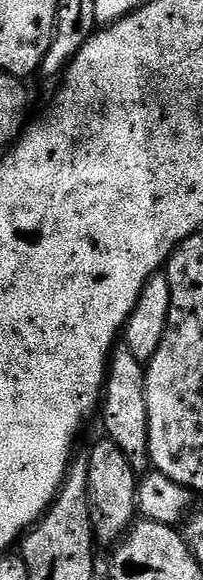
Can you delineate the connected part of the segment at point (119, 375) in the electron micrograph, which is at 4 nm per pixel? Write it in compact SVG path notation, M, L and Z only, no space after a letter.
M113 347L102 396L103 435L111 440L114 446L118 446L118 450L122 450L122 454L126 454L126 458L134 466L149 463L148 415L146 414L146 394L144 393L145 371L145 365L140 364L138 358L134 358L134 354L130 354L128 348Z

